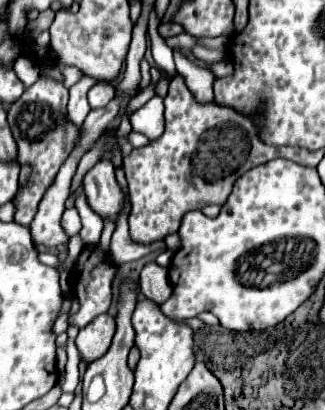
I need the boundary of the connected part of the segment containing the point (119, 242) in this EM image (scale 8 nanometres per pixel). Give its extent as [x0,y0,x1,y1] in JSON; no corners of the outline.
[110,210,166,266]

